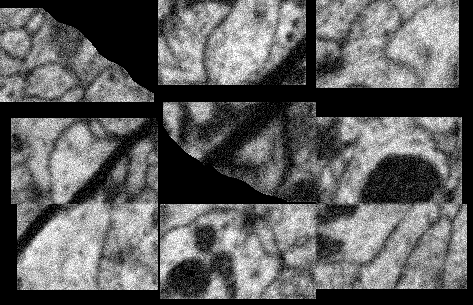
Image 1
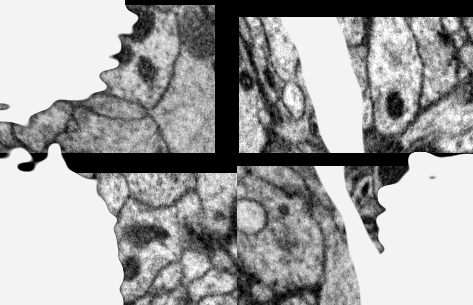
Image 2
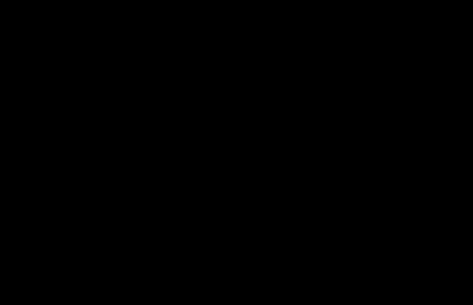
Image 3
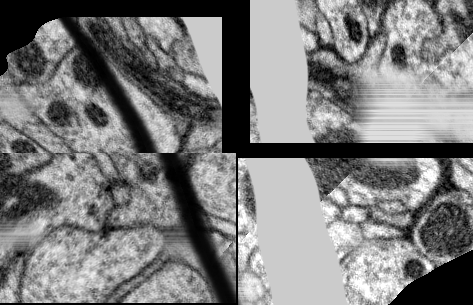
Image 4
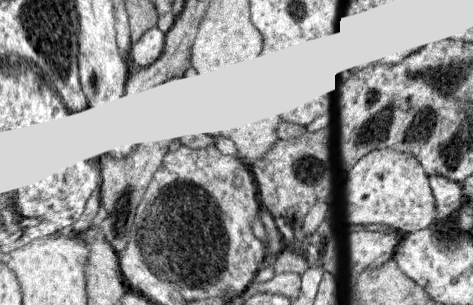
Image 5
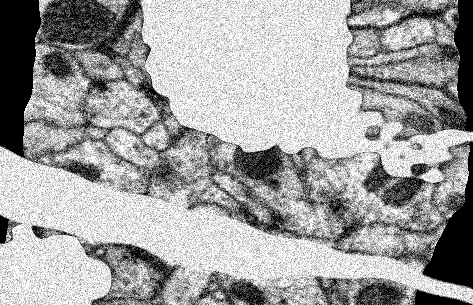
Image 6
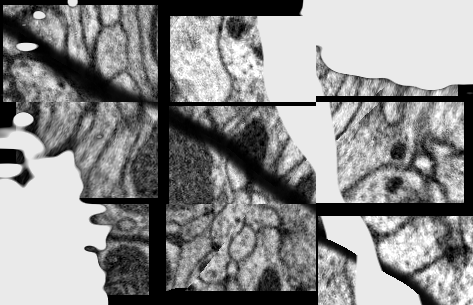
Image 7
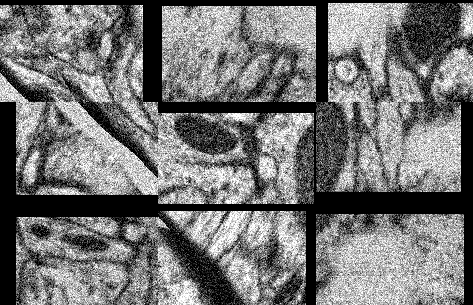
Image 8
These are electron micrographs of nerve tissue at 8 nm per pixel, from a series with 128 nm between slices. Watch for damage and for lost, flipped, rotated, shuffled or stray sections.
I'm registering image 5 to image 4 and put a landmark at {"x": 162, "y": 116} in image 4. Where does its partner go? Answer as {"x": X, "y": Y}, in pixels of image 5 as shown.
{"x": 201, "y": 55}

